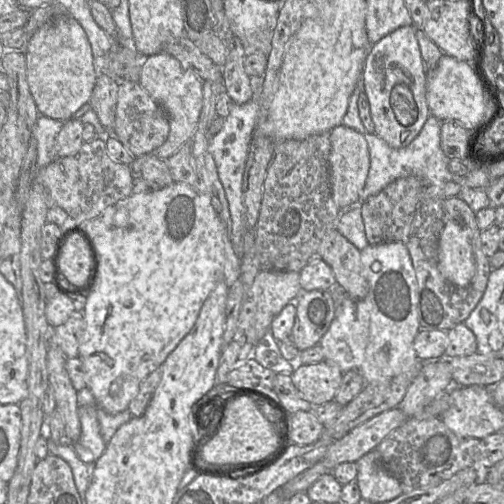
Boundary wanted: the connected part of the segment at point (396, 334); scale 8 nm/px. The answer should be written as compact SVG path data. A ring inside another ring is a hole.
M403 242L367 245L360 251L363 276L369 291L362 300L346 297L336 308L329 329L321 338L324 361L338 367L342 373L358 370L366 383L386 380L417 367L420 361L413 347L414 339L421 329L417 312L417 280L412 260Z

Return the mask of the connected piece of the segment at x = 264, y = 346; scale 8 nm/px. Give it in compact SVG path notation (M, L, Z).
M268 329L262 339L256 344L253 358L263 367L276 374L292 375L297 362L287 361L281 354L279 342L274 338L271 329Z

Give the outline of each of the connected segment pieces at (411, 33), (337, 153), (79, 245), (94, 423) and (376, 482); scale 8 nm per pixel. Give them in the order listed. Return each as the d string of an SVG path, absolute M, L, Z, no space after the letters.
M399 27L373 44L364 62L362 78L375 134L393 148L409 145L430 115L426 99L426 66L416 38L416 27Z
M340 124L330 131L329 155L330 187L332 197L339 209L358 201L370 167L369 148L364 136L353 128Z
M70 234L61 249L60 268L65 277L74 284L82 284L86 280L90 268L90 254L83 238Z
M79 406L79 420L81 424L81 435L78 441L71 443L71 445L82 462L94 464L104 453L106 448L106 443L101 435L100 425L97 419L96 407Z
M376 450L362 456L356 464L356 482L363 503L387 502L403 493L400 482L385 467Z

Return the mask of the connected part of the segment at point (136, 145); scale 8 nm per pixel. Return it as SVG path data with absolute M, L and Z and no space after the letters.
M117 81L117 106L112 135L134 156L152 153L167 139L170 122L164 109L155 102L139 81Z

